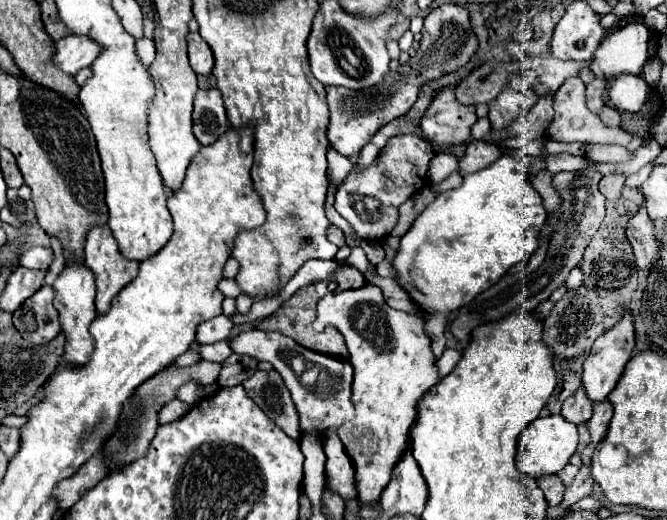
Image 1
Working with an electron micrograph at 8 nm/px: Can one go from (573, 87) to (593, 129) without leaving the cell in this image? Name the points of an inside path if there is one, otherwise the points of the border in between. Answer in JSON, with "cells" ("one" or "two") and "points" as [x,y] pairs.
{"cells":"one","points":[[588,118]]}

